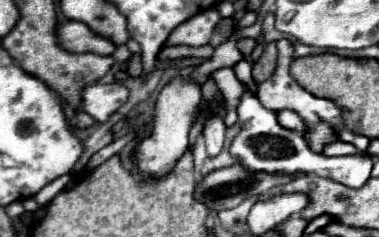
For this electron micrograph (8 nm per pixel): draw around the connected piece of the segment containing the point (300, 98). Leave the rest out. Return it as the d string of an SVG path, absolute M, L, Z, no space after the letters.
M280 40L276 42L278 44L278 66L276 66L276 72L272 74L272 78L268 78L266 82L262 82L258 86L258 100L262 102L262 106L266 106L268 110L282 110L282 108L288 108L288 110L294 110L298 112L306 126L308 126L308 134L306 134L306 142L308 146L314 150L314 152L322 152L322 146L328 144L328 142L336 142L336 134L332 130L332 124L338 124L342 126L342 118L340 118L340 110L334 102L326 100L326 98L316 98L312 96L310 92L306 92L302 86L298 86L294 82L294 78L290 76L288 68L290 68L290 62L292 62L292 44L288 40Z

